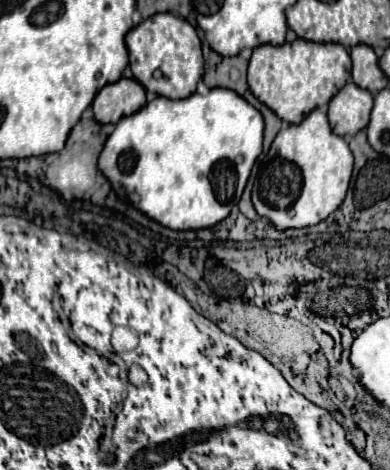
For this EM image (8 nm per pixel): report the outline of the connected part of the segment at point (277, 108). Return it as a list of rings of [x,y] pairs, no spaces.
[[[296,39],[294,45],[260,45],[248,67],[252,93],[282,121],[300,123],[310,111],[324,107],[350,81],[350,55],[340,43],[314,43]]]

